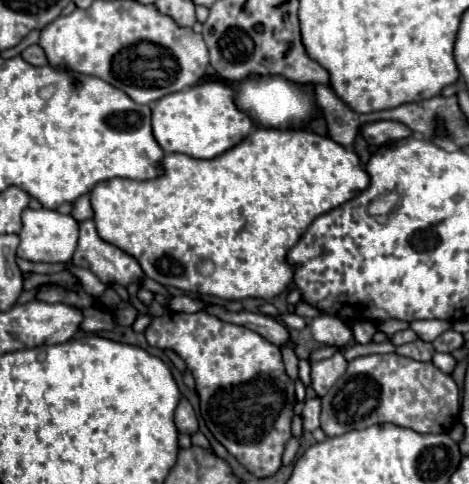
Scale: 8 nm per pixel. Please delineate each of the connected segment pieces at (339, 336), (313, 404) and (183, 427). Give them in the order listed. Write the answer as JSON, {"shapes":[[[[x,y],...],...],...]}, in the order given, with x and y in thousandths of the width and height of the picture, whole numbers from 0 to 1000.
{"shapes":[[[[682,651],[661,667],[665,696],[691,713],[738,717],[751,709],[751,684],[738,676],[733,663],[708,651]]],[[[657,824],[644,845],[644,882],[648,890],[670,890],[682,882],[682,824]]],[[[388,824],[384,837],[375,841],[375,882],[384,895],[397,895],[397,899],[409,899],[422,890],[422,866],[401,824]]]]}

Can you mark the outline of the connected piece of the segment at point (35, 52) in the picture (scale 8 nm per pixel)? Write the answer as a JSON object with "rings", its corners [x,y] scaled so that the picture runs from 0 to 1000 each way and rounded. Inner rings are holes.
{"rings":[[[64,93],[64,97],[55,97],[55,101],[43,110],[43,118],[47,118],[51,126],[68,130],[68,134],[102,134],[102,122],[98,122],[98,114],[94,114],[94,105],[90,105],[85,93]]]}

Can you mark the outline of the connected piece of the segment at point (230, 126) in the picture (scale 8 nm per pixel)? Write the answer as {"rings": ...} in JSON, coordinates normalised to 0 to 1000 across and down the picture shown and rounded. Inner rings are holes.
{"rings":[[[435,167],[414,180],[350,196],[324,221],[324,267],[354,316],[392,316],[418,329],[452,329],[507,300],[537,267],[537,246],[499,213],[495,180],[469,167]]]}

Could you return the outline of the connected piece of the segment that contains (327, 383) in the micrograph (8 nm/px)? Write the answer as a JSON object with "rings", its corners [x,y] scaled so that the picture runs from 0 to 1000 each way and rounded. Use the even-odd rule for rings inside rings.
{"rings":[[[716,725],[704,742],[687,742],[687,746],[670,746],[661,767],[665,779],[665,804],[674,808],[678,820],[691,820],[699,812],[699,804],[721,787],[721,779],[733,775],[742,750],[733,742],[733,733],[725,725]]]}

